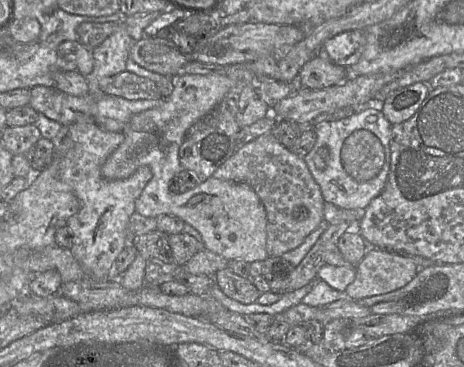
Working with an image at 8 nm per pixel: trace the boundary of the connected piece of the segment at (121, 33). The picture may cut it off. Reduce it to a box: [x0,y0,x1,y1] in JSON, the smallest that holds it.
[85,18,134,95]

